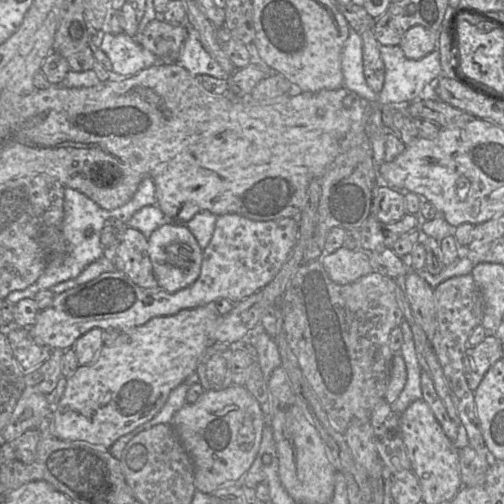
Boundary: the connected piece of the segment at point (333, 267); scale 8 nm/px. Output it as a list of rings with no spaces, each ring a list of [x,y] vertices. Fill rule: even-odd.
[[[343,246],[331,254],[324,254],[320,261],[331,280],[339,285],[351,284],[373,272],[368,254]]]

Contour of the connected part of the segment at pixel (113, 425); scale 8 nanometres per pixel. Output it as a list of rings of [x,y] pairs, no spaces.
[[[199,306],[192,309],[184,309],[177,314],[170,316],[160,316],[149,320],[144,325],[132,328],[126,332],[120,333],[118,339],[112,346],[103,346],[99,351],[94,361],[85,366],[79,366],[74,375],[67,379],[66,388],[64,393],[56,406],[53,407],[51,412],[51,425],[53,432],[57,438],[65,441],[83,441],[93,446],[101,447],[106,450],[118,440],[140,425],[150,421],[154,418],[161,408],[164,406],[168,399],[170,392],[179,386],[187,377],[189,377],[197,368],[207,347],[214,341],[214,333],[216,330],[216,321],[219,318],[213,309],[209,306]]]

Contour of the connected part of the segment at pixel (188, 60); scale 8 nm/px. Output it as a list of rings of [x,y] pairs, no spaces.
[[[187,26],[188,36],[178,62],[193,76],[208,75],[217,79],[228,79],[229,76],[216,60],[204,49],[198,31]]]

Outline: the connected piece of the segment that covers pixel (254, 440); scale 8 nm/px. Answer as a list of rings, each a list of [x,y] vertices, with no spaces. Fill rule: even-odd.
[[[233,384],[221,391],[203,391],[194,403],[186,403],[173,415],[170,425],[193,463],[196,490],[211,495],[218,488],[228,484],[241,486],[242,478],[251,467],[260,448],[264,416],[259,403],[246,387]]]

